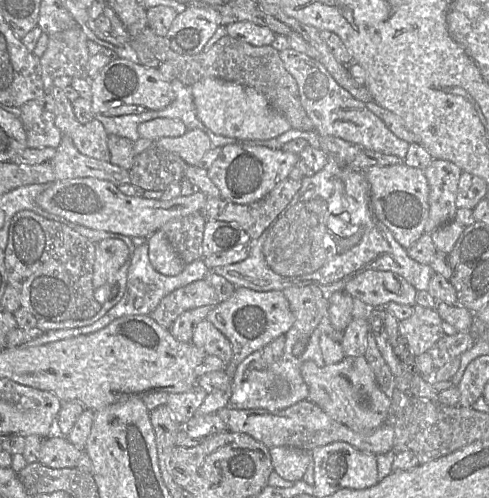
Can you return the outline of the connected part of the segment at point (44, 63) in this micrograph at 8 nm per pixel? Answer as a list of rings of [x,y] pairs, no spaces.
[[[80,26],[48,35],[48,45],[40,57],[45,94],[51,94],[53,81],[60,76],[87,78],[90,54],[88,38]]]

